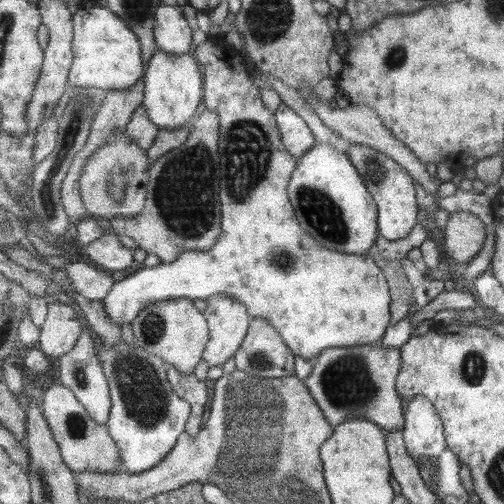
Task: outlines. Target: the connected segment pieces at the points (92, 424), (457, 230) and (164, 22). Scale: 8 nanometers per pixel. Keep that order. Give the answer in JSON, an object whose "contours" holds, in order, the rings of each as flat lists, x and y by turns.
{"contours":[[[51,384,41,401,55,440,62,449,66,463,74,472,116,473,124,470,124,458,120,454,119,443,111,436,109,427,92,418,87,407,76,397,75,392,69,386]],[[458,211,451,213,443,234,448,256,460,265,468,264,484,246,485,224,471,212]],[[164,4,159,8,156,41,162,49,177,55,193,52,192,26,182,7]]]}

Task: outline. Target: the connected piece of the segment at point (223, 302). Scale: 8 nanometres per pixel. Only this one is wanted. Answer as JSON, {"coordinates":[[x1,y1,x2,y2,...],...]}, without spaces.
{"coordinates":[[216,294,205,300,208,326,211,327,211,340,204,350,204,362,210,367,224,364,230,356,235,356,246,336,250,322,249,311,242,302,231,295]]}

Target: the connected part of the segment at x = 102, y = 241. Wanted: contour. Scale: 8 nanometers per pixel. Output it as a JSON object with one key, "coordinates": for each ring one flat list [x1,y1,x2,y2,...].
{"coordinates":[[108,233,85,247,87,254,105,270,126,270,136,264,135,251,122,244,120,235]]}

